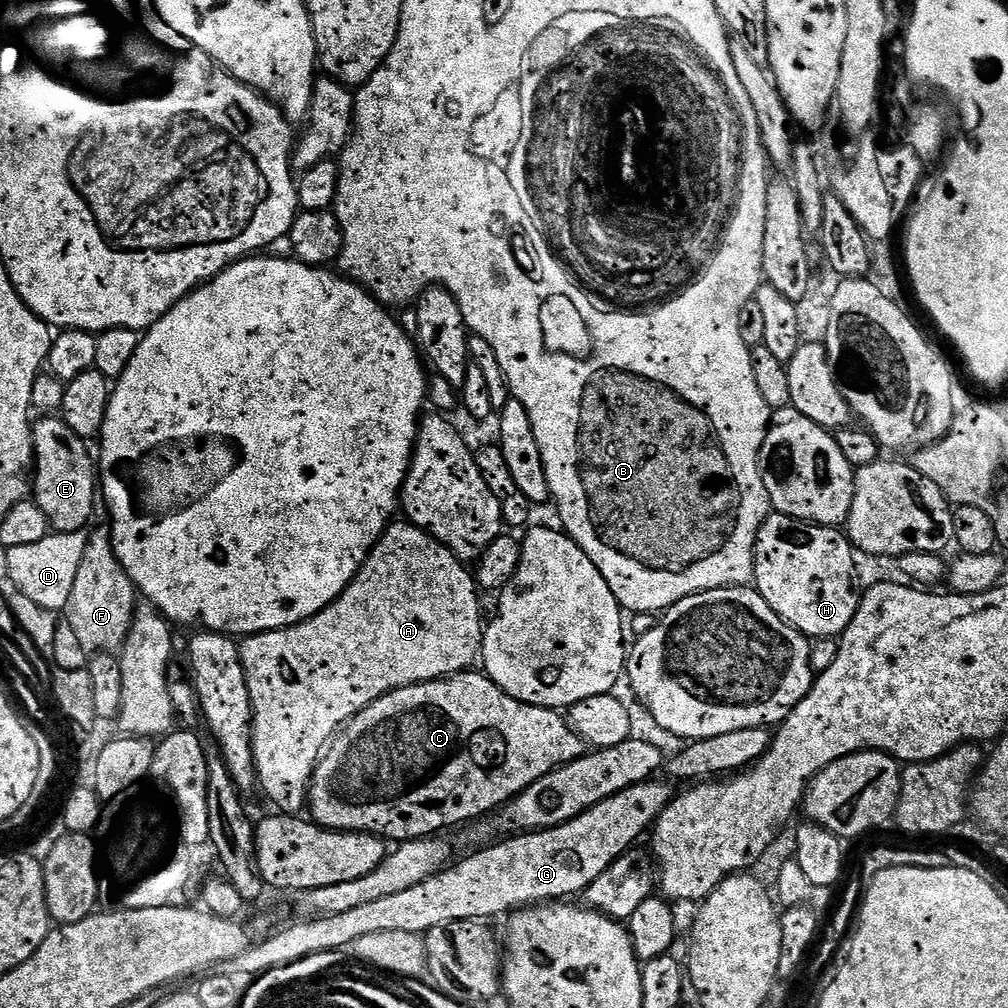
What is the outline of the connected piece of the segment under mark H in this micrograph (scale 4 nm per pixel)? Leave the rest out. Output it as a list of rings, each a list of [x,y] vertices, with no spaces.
[[[770,514],[756,539],[754,587],[773,610],[809,638],[839,638],[854,618],[861,593],[856,592],[856,556],[843,531]]]

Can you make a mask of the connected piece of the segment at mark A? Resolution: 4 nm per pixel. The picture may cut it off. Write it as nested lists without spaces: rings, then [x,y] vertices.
[[[393,522],[382,534],[382,538],[372,547],[368,561],[360,567],[360,573],[350,582],[347,590],[338,597],[326,610],[322,610],[316,616],[303,620],[282,630],[263,632],[257,636],[243,637],[240,644],[240,657],[242,666],[246,670],[246,682],[250,686],[250,698],[252,699],[252,745],[256,758],[256,777],[258,788],[265,792],[279,811],[284,814],[300,814],[305,811],[308,802],[308,791],[312,789],[312,773],[316,771],[316,765],[320,763],[329,744],[345,726],[351,724],[353,718],[366,706],[370,706],[378,698],[390,694],[399,688],[425,684],[431,680],[443,680],[446,676],[456,676],[460,672],[467,672],[477,663],[484,646],[484,630],[486,620],[480,617],[481,593],[474,579],[473,573],[466,569],[465,561],[455,556],[440,540],[435,540],[429,532],[424,532],[417,524],[407,522]]]

